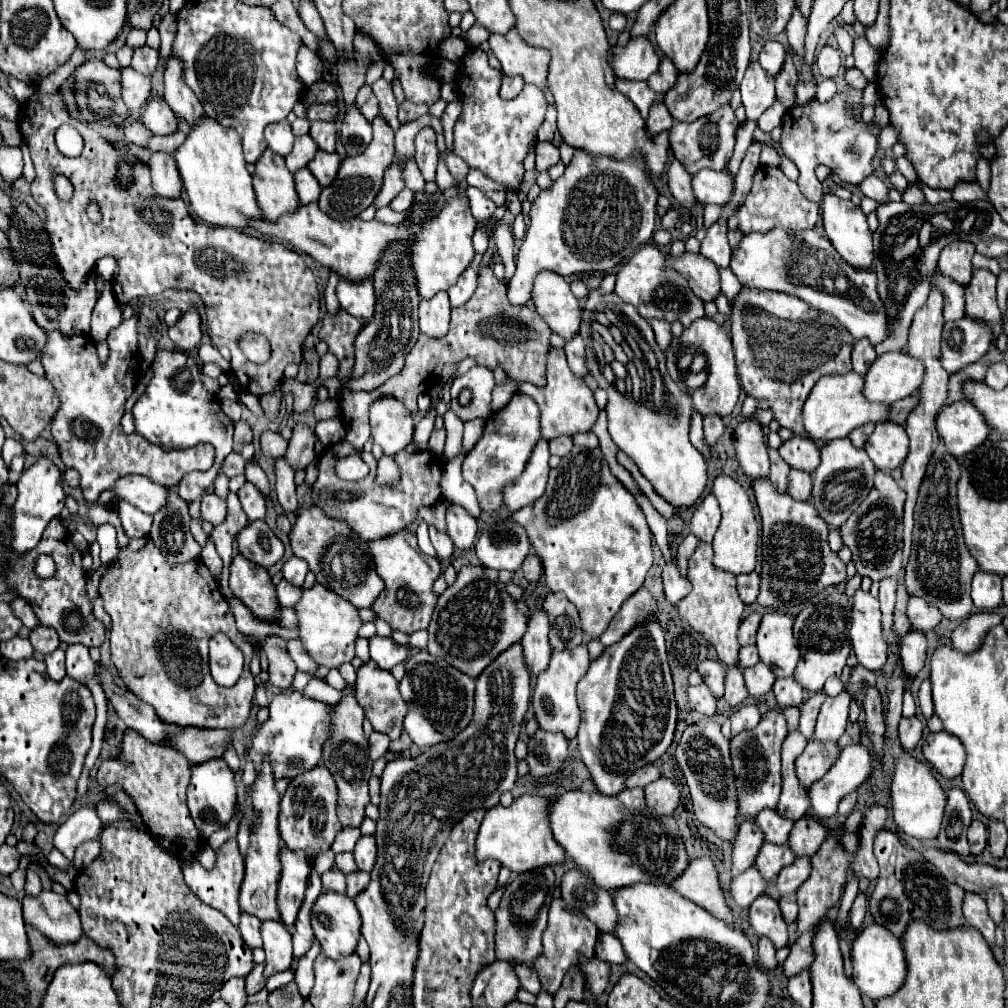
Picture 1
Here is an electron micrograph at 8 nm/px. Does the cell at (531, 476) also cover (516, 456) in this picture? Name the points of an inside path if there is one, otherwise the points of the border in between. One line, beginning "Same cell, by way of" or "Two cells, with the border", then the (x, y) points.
Two cells, with the border (504, 509), (503, 492), (505, 484), (511, 483), (522, 474), (532, 454), (532, 449), (534, 449), (541, 436)

